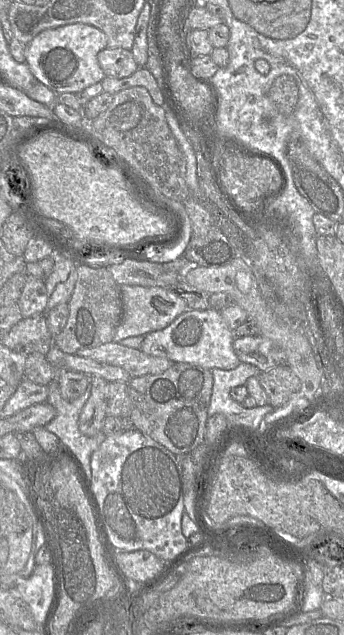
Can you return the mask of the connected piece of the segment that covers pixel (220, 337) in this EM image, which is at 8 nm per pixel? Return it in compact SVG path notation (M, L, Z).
M211 308L187 310L166 328L145 335L140 350L175 363L196 364L206 369L232 370L241 363L233 349L234 339L234 331L228 327L220 311Z

